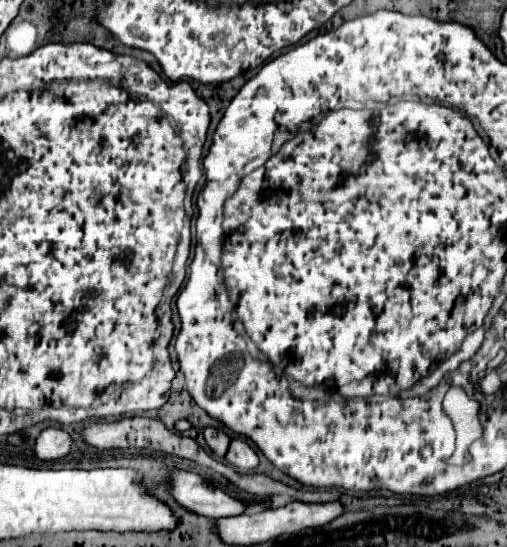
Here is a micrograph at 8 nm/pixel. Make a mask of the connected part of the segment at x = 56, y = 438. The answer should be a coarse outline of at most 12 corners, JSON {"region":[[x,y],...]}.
{"region":[[44,429],[36,455],[44,461],[66,457],[74,439],[64,429]]}

